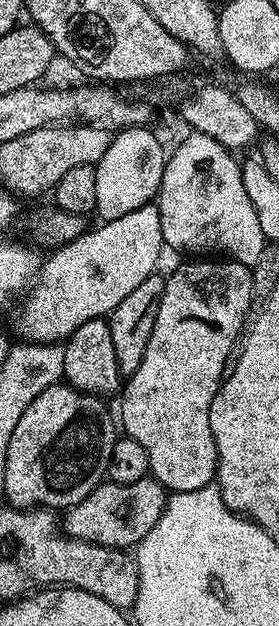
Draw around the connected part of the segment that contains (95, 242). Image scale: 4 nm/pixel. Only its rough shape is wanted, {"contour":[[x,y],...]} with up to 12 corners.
{"contour":[[142,205],[43,261],[17,334],[68,339],[157,271],[162,218]]}

